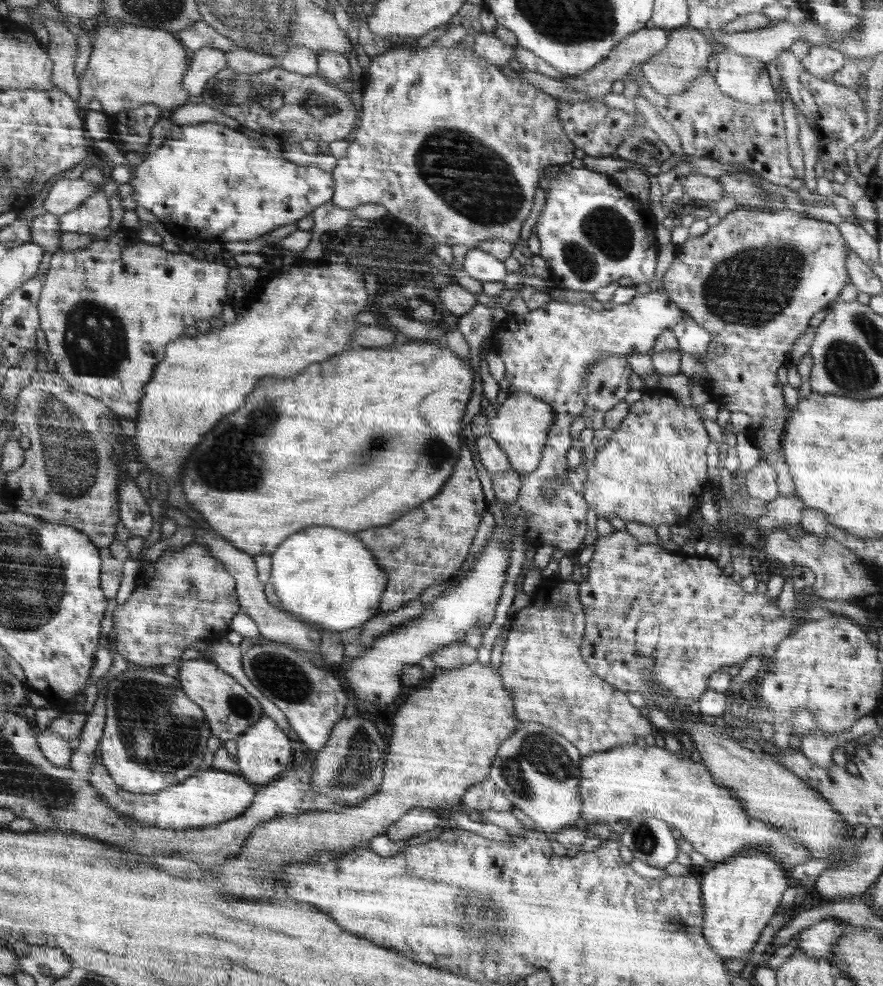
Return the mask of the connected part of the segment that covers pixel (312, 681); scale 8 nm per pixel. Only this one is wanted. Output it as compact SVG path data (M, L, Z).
M255 642L242 655L241 663L246 678L266 699L269 707L280 709L286 715L305 750L322 751L338 720L344 716L344 706L348 702L340 682L332 674L316 668L298 650L292 650L292 646L284 643Z

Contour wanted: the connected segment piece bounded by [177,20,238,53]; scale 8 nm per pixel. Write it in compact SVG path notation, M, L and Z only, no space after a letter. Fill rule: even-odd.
M203 20L196 23L194 27L178 32L177 36L191 53L206 47L223 51L234 51L238 47L229 36L224 37L217 28Z

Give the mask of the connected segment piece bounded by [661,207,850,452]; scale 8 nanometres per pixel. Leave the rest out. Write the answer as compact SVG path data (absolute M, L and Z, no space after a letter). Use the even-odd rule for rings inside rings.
M740 207L725 214L705 234L691 236L679 246L672 265L664 274L661 288L700 328L712 334L709 355L704 360L698 359L701 364L708 364L708 380L704 386L711 401L730 412L748 414L752 422L748 432L763 452L782 450L780 440L788 414L776 372L788 358L794 342L806 333L810 318L824 310L822 306L830 304L848 282L846 257L849 250L840 228L832 222L804 217L788 209ZM717 345L726 346L723 356L712 350Z

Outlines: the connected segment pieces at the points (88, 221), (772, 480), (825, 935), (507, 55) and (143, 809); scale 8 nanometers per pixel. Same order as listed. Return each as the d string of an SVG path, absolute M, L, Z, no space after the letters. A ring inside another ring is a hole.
M98 191L82 207L61 216L62 230L72 233L95 235L109 234L112 222L112 206L106 192Z
M760 461L756 467L746 472L746 486L748 488L749 500L761 498L772 502L777 495L777 472L775 468L764 461Z
M828 917L800 932L797 951L814 958L834 960L833 944L843 935L843 928L834 917Z
M475 32L472 50L490 64L502 67L515 58L515 45L506 44L494 33Z
M101 760L96 763L94 773L88 780L116 812L134 817L143 825L178 830L218 826L228 822L254 803L256 792L252 784L240 778L240 774L214 768L202 770L199 775L192 776L173 788L153 794L134 793L121 788Z

